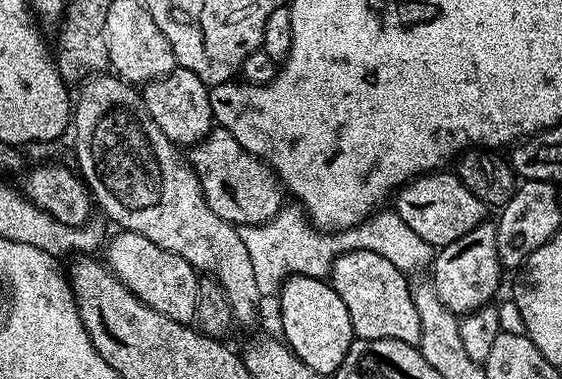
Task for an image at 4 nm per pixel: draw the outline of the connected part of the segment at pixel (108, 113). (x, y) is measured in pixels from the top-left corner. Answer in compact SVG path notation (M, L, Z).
M101 74L93 76L91 80L87 81L79 89L80 97L75 97L74 100L74 132L76 128L76 164L79 175L82 177L84 183L87 185L89 193L100 208L105 212L103 215L109 221L120 224L119 226L126 232L137 232L142 234L142 238L150 238L150 242L154 242L158 246L162 246L162 250L170 250L174 254L178 254L178 258L186 258L186 262L190 262L190 266L196 269L197 273L213 276L221 286L224 287L226 298L230 302L230 310L232 311L232 319L237 325L241 324L244 328L252 328L256 324L256 319L259 318L260 303L262 297L258 290L257 283L254 280L253 265L250 263L249 252L245 249L233 225L227 224L222 218L218 218L218 214L214 214L214 210L210 210L210 206L206 202L206 198L200 189L200 183L196 178L196 173L192 171L191 167L182 159L178 153L177 145L172 144L166 138L166 134L162 134L162 130L158 130L158 122L154 122L154 118L150 118L150 114L144 105L144 97L133 85L128 81L120 79L115 74Z

